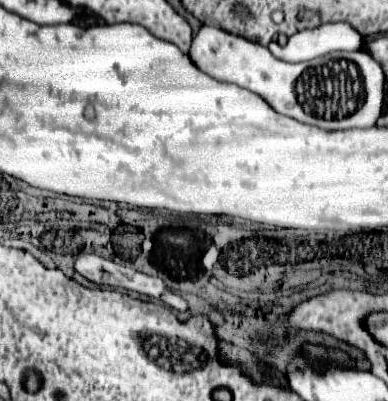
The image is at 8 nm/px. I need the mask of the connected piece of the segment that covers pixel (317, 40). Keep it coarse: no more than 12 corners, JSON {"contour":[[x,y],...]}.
{"contour":[[324,23],[268,49],[284,61],[350,51],[364,37],[348,23]]}

